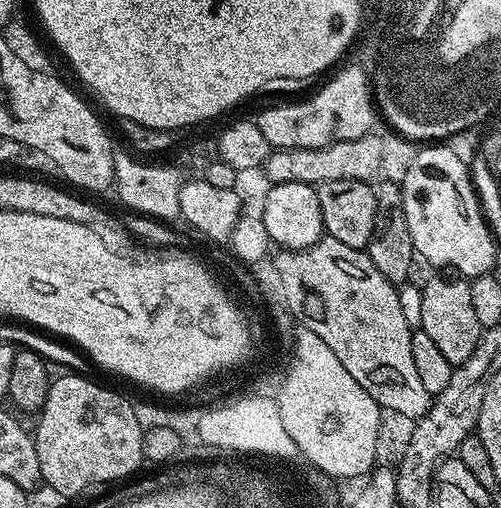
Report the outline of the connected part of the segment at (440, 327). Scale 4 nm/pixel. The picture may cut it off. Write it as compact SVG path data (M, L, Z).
M434 274L434 277L420 288L423 298L420 331L428 334L432 342L436 342L436 347L443 352L444 358L448 358L450 364L457 366L463 364L476 350L478 339L484 329L480 318L476 318L476 310L472 306L472 290L469 283L462 278L441 280L438 276L441 275Z

